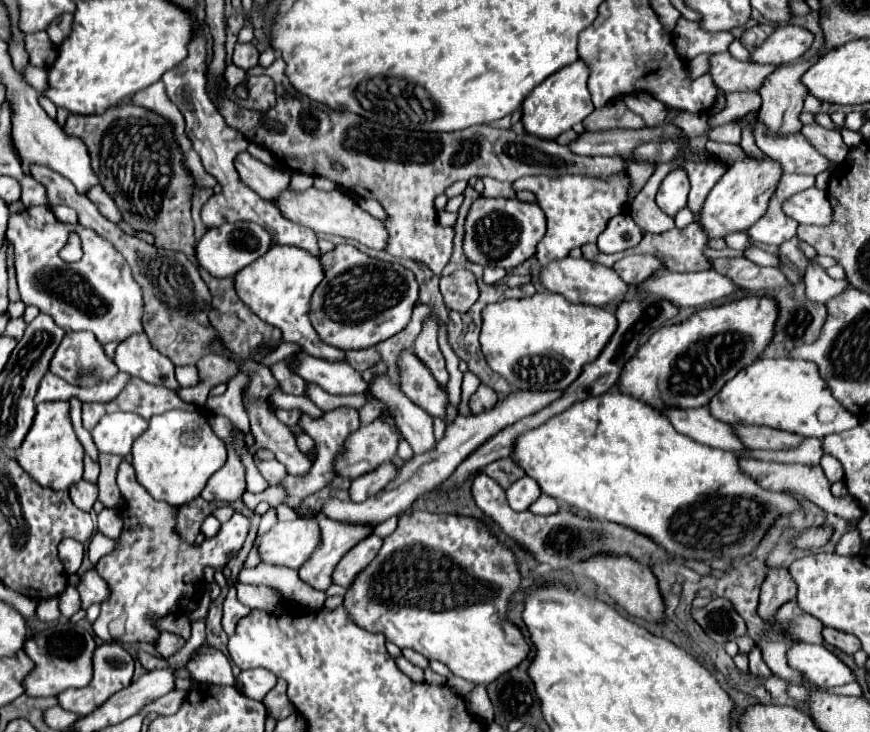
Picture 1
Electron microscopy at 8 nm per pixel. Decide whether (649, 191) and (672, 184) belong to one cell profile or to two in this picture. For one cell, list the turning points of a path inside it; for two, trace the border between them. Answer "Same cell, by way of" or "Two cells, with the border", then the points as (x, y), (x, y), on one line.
Two cells, with the border (673, 217), (668, 216), (656, 204), (655, 197), (669, 169), (683, 164)

